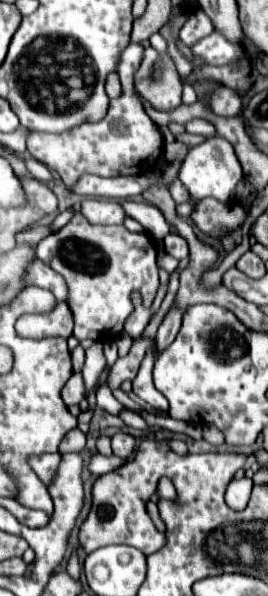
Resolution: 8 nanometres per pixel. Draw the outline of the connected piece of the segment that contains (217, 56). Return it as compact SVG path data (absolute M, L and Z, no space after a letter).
M211 33L209 37L201 39L191 51L193 51L193 55L203 57L209 65L227 65L231 61L237 61L243 55L241 45L229 43L219 33Z

